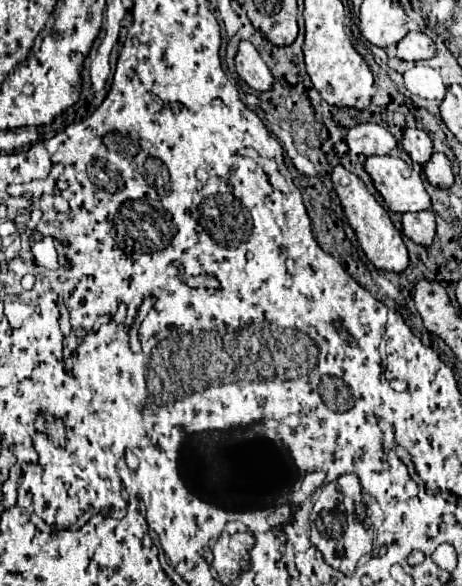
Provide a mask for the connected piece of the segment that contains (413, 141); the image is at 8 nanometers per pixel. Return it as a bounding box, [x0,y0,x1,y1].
[403,128,433,164]

